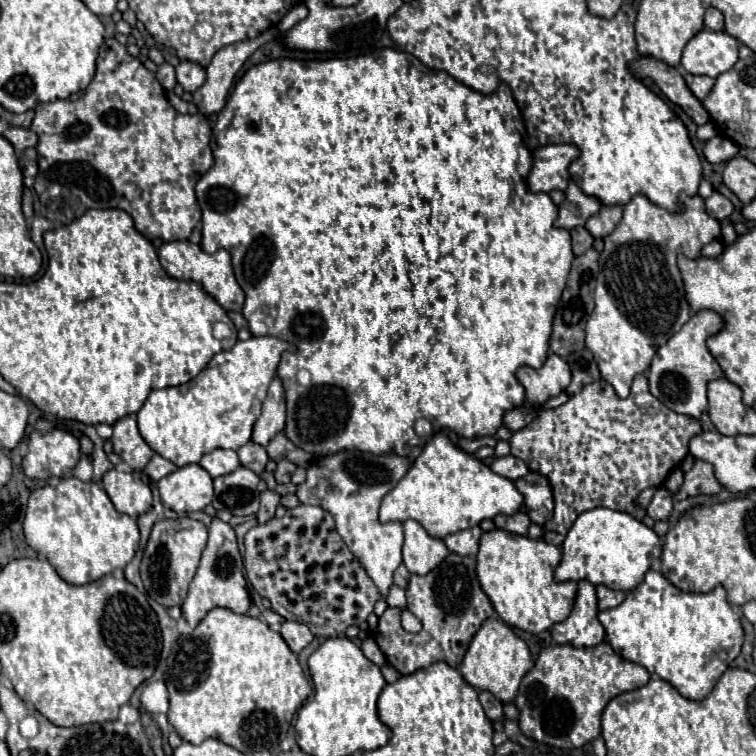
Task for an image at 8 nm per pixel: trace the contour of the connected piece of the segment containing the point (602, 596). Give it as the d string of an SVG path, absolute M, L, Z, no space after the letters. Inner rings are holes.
M599 584L597 598L599 598L599 610L607 610L607 608L615 608L617 604L621 604L621 600L625 600L625 592L611 590L611 588Z

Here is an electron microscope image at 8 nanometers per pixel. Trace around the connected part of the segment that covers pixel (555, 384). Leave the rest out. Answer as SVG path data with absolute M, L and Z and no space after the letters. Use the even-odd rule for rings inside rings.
M551 352L539 370L521 366L517 370L517 378L525 388L527 402L533 406L541 406L547 398L565 392L571 382L571 370L563 358Z

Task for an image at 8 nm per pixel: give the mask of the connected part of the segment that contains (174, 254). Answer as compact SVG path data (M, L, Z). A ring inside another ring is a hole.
M179 240L179 242L163 244L159 248L159 260L161 260L161 266L167 270L167 274L171 278L201 282L205 292L209 292L227 312L241 312L241 308L245 304L245 292L241 290L241 286L237 284L237 280L233 276L233 266L231 266L229 252L217 250L215 254L207 254L197 244L193 244L189 240L183 240L183 242Z

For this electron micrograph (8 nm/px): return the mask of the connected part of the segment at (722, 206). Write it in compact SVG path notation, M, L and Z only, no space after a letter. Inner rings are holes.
M717 190L705 200L705 206L707 206L709 216L713 216L713 218L719 220L719 222L723 222L725 218L729 218L731 212L733 212L733 204L731 204L731 200L725 198L723 194L719 194Z

